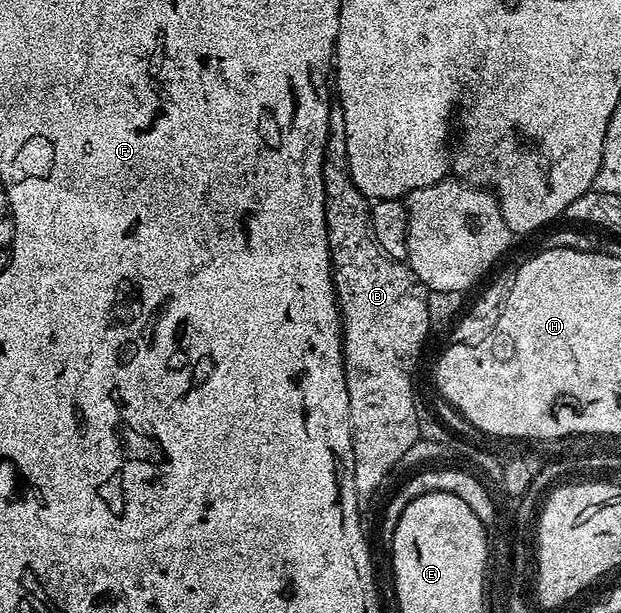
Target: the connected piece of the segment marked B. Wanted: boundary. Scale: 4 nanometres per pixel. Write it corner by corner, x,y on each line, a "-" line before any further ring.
335,108
331,112
331,135
327,137
327,155
323,161
323,183
325,184
325,220
327,221
327,239
331,253
331,273
335,280
335,296
339,299
339,312
343,323
343,367
345,368
345,388
349,392
349,420
351,421
351,439
353,440
353,456
355,457
355,487
360,499
367,500
375,494
375,489
387,478
387,473
398,467
400,460
410,455
415,449
415,443
420,441
418,430
418,412
420,407
415,404
415,386
411,381
415,378
415,365
423,354
423,345
427,342
427,333
433,329
429,316
429,304
426,286
419,281
419,277
411,271
406,262
398,262
385,256
383,249
371,231
371,202
353,184
351,173
347,167
347,149
345,148
345,120
343,111

